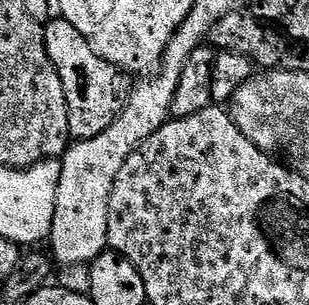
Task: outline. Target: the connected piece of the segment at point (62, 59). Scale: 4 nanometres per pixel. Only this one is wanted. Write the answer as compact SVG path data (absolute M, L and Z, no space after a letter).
M61 18L51 19L46 25L44 42L48 58L59 72L64 86L70 136L77 141L102 134L125 106L132 87L131 77L123 69L109 64L104 57L98 55L84 38L84 34L80 34L80 30L72 26L72 22Z

